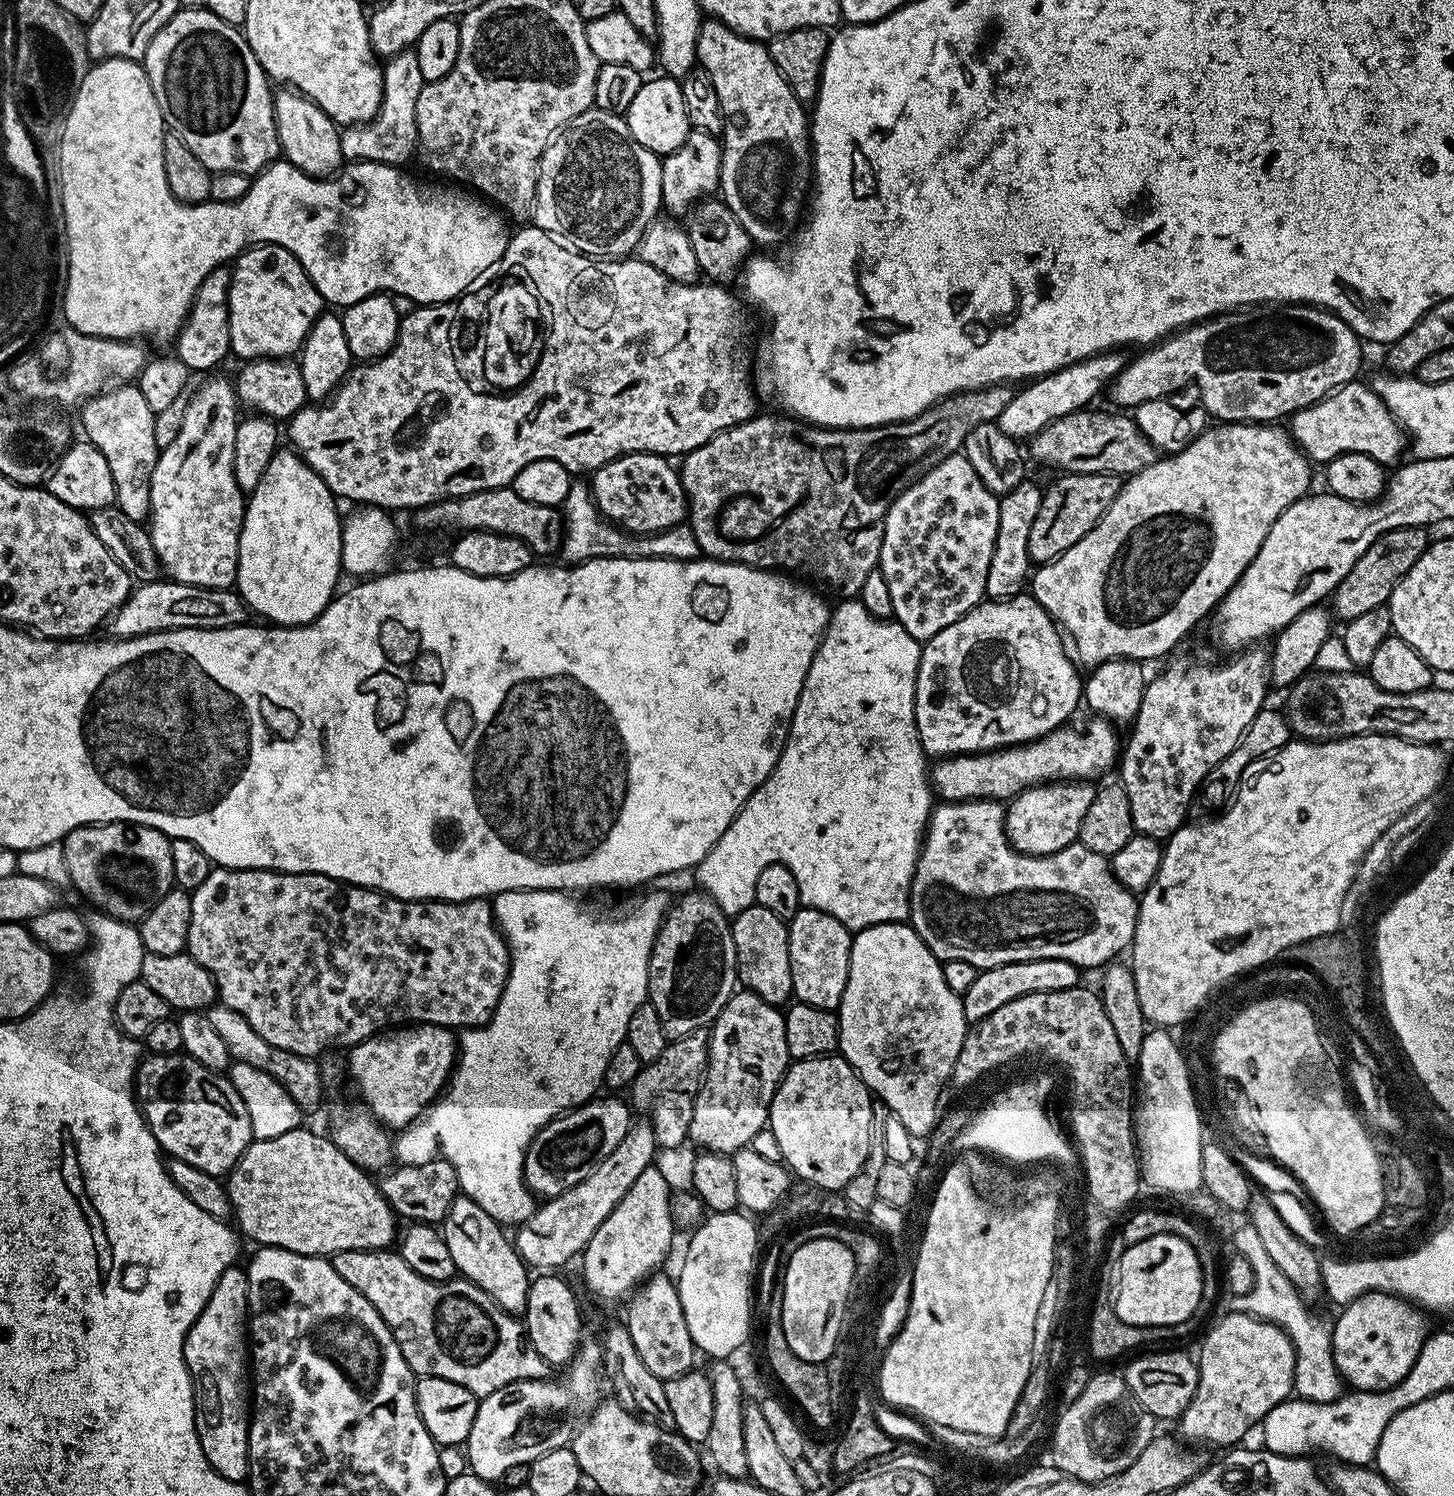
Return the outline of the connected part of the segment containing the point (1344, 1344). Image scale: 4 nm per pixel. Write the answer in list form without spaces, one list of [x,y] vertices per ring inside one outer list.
[[[1367,1292],[1353,1300],[1351,1304],[1343,1305],[1341,1314],[1334,1320],[1332,1329],[1332,1357],[1336,1369],[1340,1371],[1345,1381],[1353,1384],[1353,1389],[1365,1392],[1384,1392],[1387,1388],[1395,1388],[1398,1382],[1412,1372],[1414,1362],[1420,1356],[1420,1351],[1426,1339],[1428,1324],[1424,1321],[1425,1313],[1411,1300],[1403,1296],[1394,1296],[1390,1292]]]

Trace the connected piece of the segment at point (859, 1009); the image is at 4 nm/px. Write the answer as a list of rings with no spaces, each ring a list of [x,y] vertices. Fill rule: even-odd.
[[[911,923],[875,924],[852,937],[850,974],[838,1009],[840,1042],[838,1052],[856,1071],[873,1097],[879,1098],[891,1115],[902,1121],[914,1138],[927,1137],[935,1126],[940,1095],[952,1079],[958,1050],[968,1036],[970,1021],[964,1017],[964,1002],[946,986],[944,965],[922,942]]]

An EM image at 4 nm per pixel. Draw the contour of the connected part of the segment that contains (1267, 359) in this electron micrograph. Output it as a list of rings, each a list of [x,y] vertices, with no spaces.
[[[1253,304],[1250,308],[1238,308],[1234,312],[1222,312],[1219,316],[1213,316],[1210,320],[1201,320],[1199,324],[1190,324],[1173,332],[1171,336],[1151,345],[1140,357],[1129,359],[1128,364],[1114,379],[1111,385],[1112,396],[1121,404],[1119,407],[1124,410],[1135,410],[1142,402],[1151,400],[1162,400],[1171,397],[1171,392],[1184,388],[1187,384],[1193,384],[1200,391],[1199,403],[1202,405],[1209,417],[1220,422],[1280,422],[1280,419],[1291,417],[1293,412],[1308,408],[1324,399],[1331,392],[1341,388],[1343,384],[1351,384],[1357,379],[1360,372],[1360,347],[1362,341],[1356,331],[1342,318],[1338,318],[1329,312],[1327,308],[1314,308],[1311,304]]]

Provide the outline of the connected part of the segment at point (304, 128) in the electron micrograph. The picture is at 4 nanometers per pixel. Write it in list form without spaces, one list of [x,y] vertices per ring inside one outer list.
[[[295,90],[275,93],[276,129],[283,159],[308,176],[328,178],[340,171],[344,155],[340,145],[341,129],[314,101]]]

